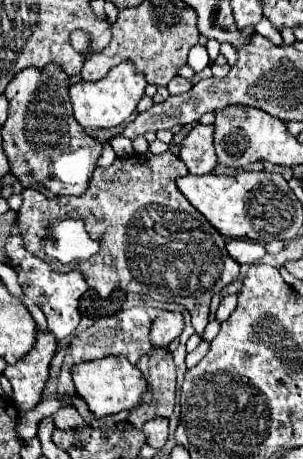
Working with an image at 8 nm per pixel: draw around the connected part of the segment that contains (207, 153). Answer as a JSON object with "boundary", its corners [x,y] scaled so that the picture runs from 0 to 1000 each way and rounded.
{"boundary":[[[650,270],[604,305],[591,344],[617,357],[630,379],[690,379],[716,362],[703,275]]]}

